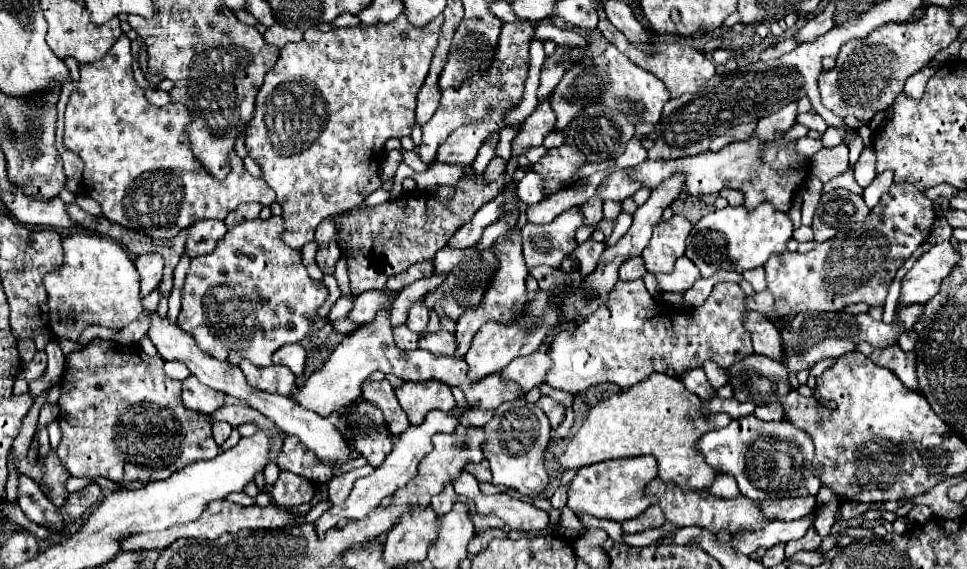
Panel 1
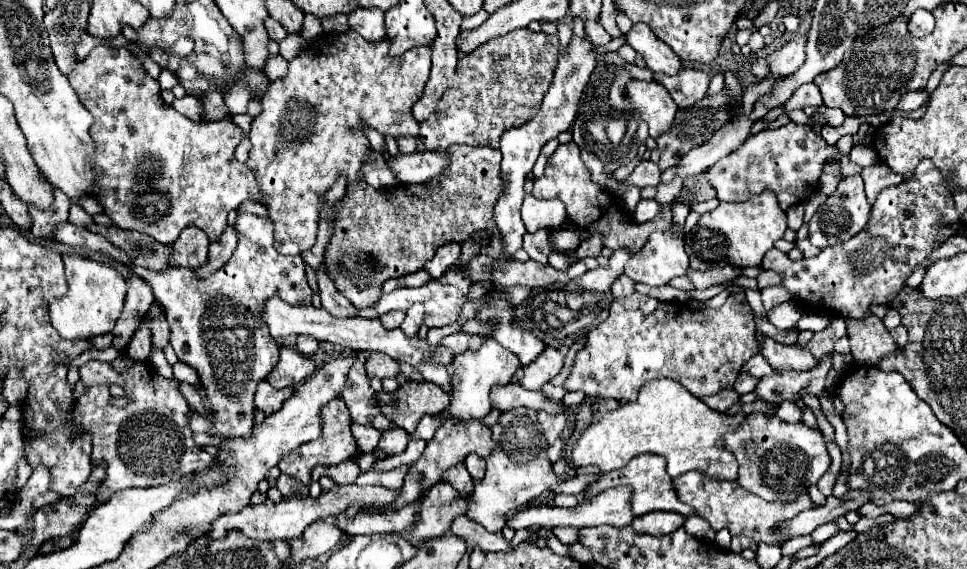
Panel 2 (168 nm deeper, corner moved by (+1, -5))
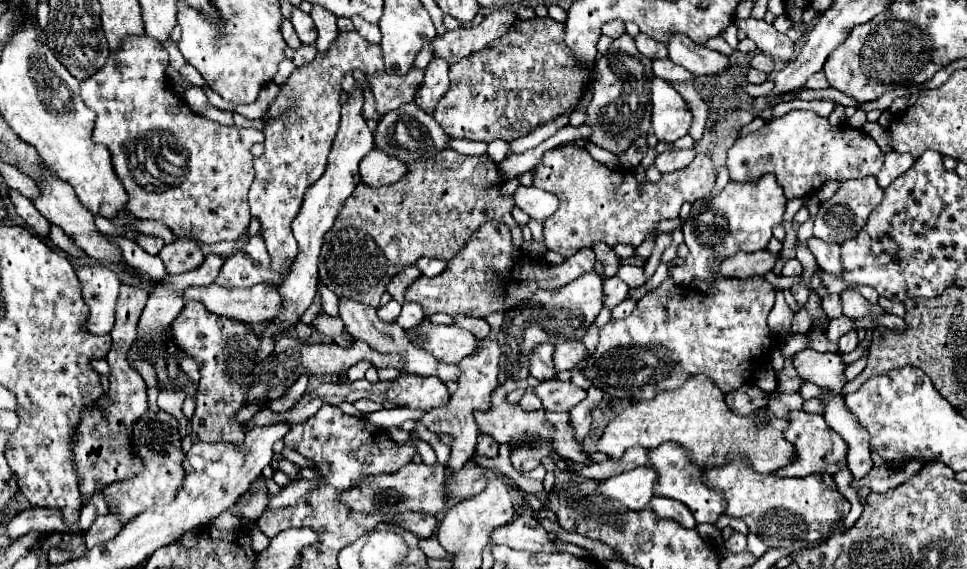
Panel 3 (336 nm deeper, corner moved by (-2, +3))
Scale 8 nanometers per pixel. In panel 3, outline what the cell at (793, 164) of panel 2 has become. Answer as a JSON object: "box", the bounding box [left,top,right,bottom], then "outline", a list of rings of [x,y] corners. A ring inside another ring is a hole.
{"box":[728,110,884,200],"outline":[[[790,110],[788,114],[772,120],[760,130],[738,138],[728,150],[728,170],[730,180],[752,182],[760,176],[772,172],[778,184],[784,188],[788,200],[804,198],[812,190],[820,190],[826,180],[850,180],[876,176],[884,164],[884,152],[878,144],[864,134],[864,130],[852,128],[850,124],[832,126],[828,118],[818,116],[808,110]]]}

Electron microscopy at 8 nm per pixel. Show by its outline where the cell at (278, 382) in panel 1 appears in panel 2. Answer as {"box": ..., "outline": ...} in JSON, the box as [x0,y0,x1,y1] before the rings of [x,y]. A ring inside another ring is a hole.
{"box":[255,380,295,414],"outline":[[[261,380],[259,386],[257,386],[257,392],[255,392],[255,406],[257,406],[259,410],[263,410],[265,414],[277,412],[277,410],[281,408],[281,404],[283,404],[293,392],[295,392],[293,388],[277,390],[277,388],[273,388],[267,380]]]}

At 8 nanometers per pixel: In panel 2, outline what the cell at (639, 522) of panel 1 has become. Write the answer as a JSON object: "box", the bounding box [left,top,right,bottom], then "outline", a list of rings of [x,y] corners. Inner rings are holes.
{"box":[631,512,683,536],"outline":[[[649,512],[647,516],[639,516],[631,522],[631,528],[639,534],[665,536],[675,532],[683,524],[683,516],[675,512]]]}

